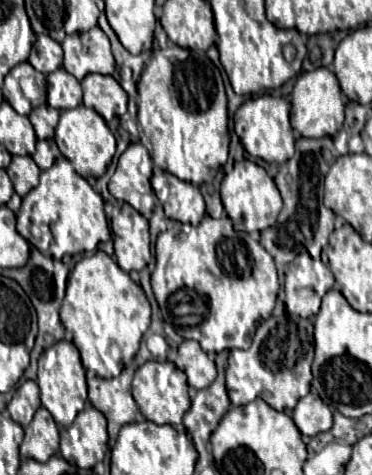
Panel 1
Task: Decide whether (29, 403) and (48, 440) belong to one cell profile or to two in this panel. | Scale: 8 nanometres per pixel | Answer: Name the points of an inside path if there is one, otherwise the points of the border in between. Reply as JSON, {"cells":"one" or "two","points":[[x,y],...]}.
{"cells":"two","points":[[24,428],[27,427],[29,423],[31,423],[33,417],[35,416],[35,413],[37,412],[37,409],[39,409],[39,407],[42,406]]}

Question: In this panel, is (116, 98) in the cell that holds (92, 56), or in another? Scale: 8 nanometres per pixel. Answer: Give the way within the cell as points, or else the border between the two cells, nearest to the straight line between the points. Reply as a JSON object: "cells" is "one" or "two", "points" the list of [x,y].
{"cells":"two","points":[[80,80],[83,80],[87,75],[90,75],[91,73],[100,73],[101,75],[112,75]]}

